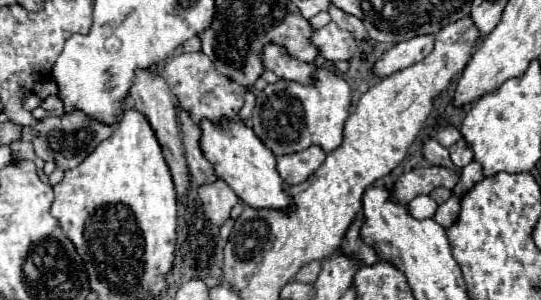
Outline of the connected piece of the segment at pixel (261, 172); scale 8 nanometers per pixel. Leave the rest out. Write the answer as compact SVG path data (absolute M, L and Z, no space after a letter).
M201 121L201 151L213 165L217 177L221 177L235 195L253 209L275 209L289 211L293 207L293 197L283 187L283 179L277 171L277 159L269 147L255 135L251 127L243 121L221 121L221 127L215 127L211 121Z

